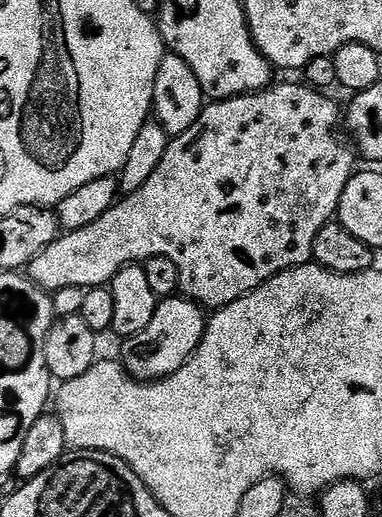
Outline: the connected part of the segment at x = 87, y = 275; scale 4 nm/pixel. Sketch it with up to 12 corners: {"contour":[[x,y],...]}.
{"contour":[[331,96],[205,104],[154,175],[26,270],[150,257],[215,311],[312,261],[357,168]]}

